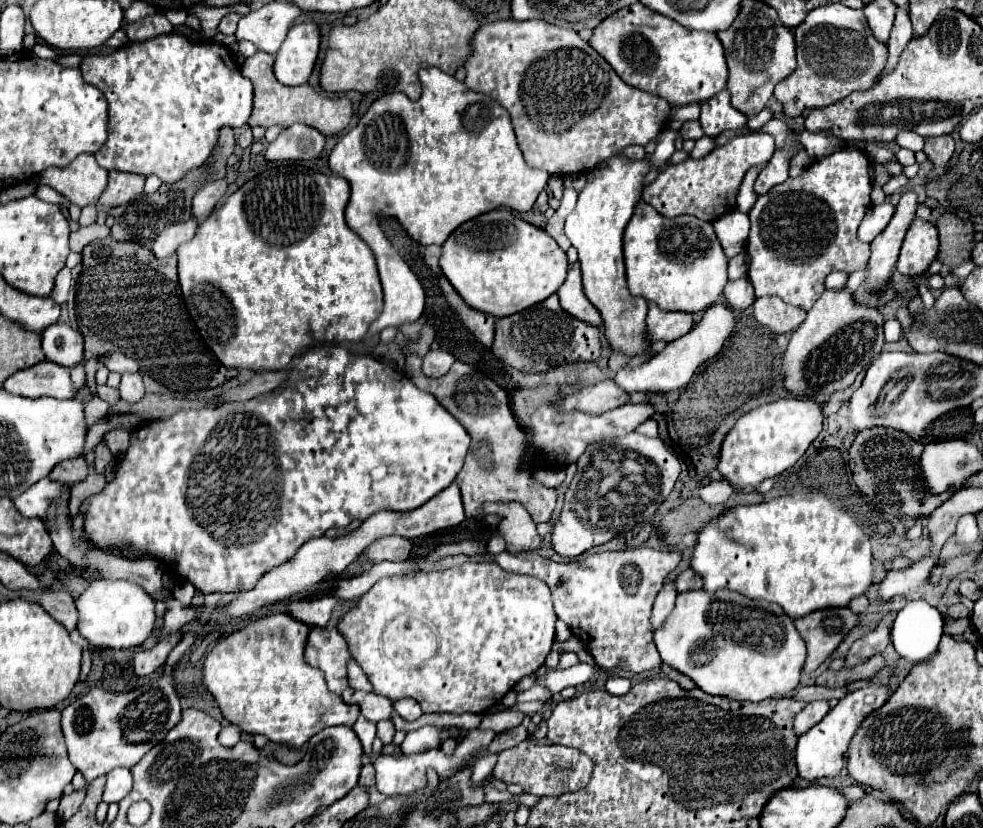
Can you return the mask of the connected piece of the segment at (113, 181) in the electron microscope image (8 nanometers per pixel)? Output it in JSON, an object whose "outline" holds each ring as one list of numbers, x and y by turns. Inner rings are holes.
{"outline":[[109,172,109,186,99,198,99,204,103,206,121,206,131,202,135,196,143,192,145,176,139,174,127,174,127,172]]}

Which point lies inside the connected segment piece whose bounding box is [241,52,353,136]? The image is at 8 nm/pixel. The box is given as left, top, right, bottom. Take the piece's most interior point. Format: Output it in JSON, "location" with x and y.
{"location":[273,103]}

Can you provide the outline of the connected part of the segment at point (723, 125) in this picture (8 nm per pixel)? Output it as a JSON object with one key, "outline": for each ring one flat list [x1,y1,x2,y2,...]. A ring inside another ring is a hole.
{"outline":[[723,90,713,98,701,104,701,118,699,118,705,136,715,138,725,130,737,130,747,126,747,116,737,112,729,102,729,92]]}

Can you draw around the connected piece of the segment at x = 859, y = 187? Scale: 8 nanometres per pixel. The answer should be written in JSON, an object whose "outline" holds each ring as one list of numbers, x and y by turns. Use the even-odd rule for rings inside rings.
{"outline":[[847,144,841,150,813,162,803,174,789,178,759,196,749,210,751,232,747,244,747,254,751,258,747,278,755,288,755,296,779,296,791,306,811,310,815,300,823,294,825,278,831,270,845,270,851,274,863,268,869,260,869,244,857,238,857,228,871,206,871,188,869,158,859,148]]}

